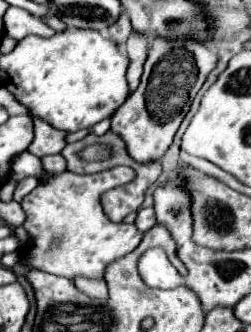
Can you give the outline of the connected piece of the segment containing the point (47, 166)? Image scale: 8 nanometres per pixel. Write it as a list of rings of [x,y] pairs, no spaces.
[[[60,153],[45,156],[41,160],[43,168],[47,173],[59,174],[66,170],[66,161]]]

